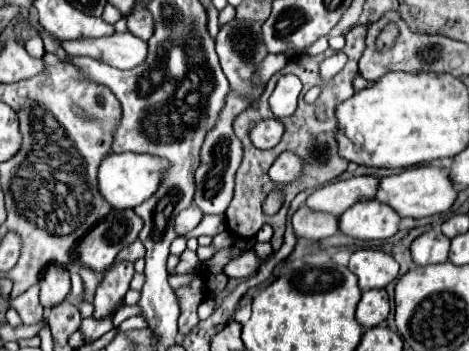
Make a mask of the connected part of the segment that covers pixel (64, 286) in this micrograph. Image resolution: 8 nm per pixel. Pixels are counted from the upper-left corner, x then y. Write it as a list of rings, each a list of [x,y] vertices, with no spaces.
[[[48,265],[40,279],[40,303],[44,307],[54,307],[64,301],[70,293],[70,273],[66,267]]]

